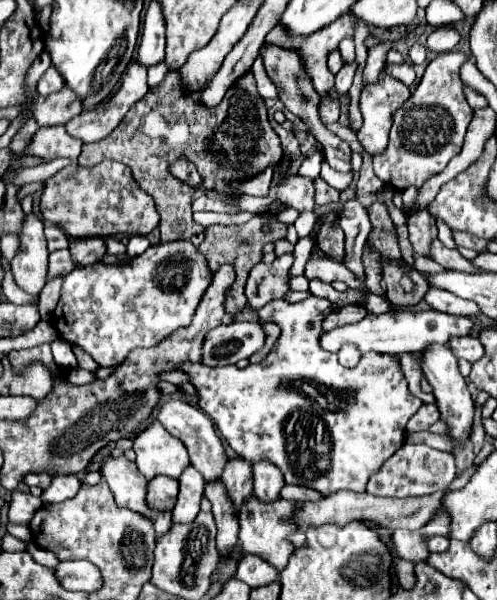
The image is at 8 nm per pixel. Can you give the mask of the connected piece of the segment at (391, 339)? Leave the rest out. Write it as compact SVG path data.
M395 309L389 313L373 315L369 313L365 319L353 325L337 327L329 333L321 335L321 347L325 351L339 351L343 343L355 343L361 353L367 351L377 351L377 353L391 353L391 355L403 355L411 351L425 351L429 345L447 345L451 337L465 337L471 335L473 329L479 327L479 323L473 317L463 317L463 315L449 315L433 309Z

